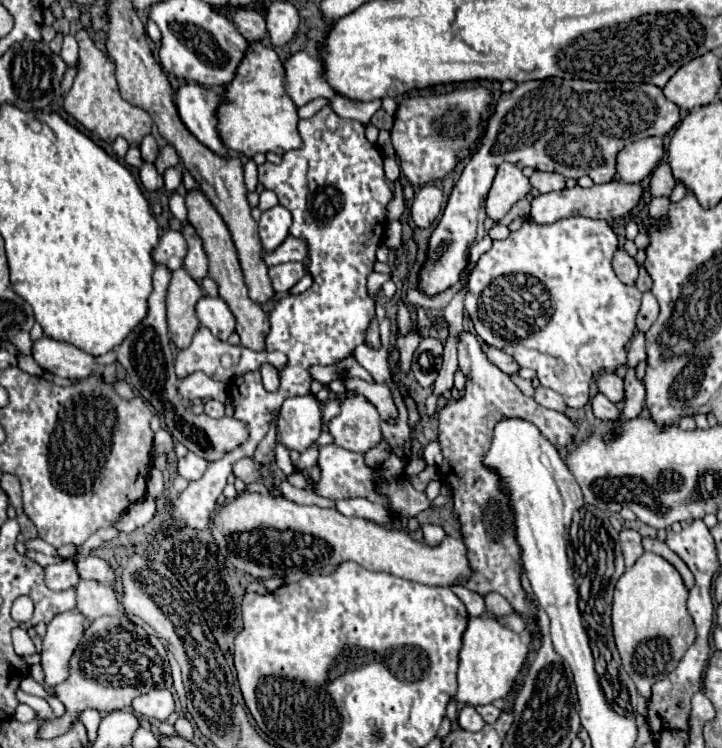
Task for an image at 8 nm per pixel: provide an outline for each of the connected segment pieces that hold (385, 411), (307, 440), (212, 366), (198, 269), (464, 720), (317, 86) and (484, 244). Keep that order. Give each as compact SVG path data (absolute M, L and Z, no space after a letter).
M346 378L346 390L354 390L362 396L366 396L380 412L380 418L384 422L390 422L394 418L398 418L398 408L394 404L394 398L392 398L392 392L388 388L388 384L377 384L364 382L360 378Z
M294 396L284 400L278 414L278 440L288 450L304 452L320 436L322 412L318 400L308 396Z
M200 328L196 334L194 334L194 340L192 344L186 348L186 350L180 350L178 356L176 356L176 376L178 378L186 378L194 372L204 372L208 374L210 378L214 380L220 380L220 382L230 382L232 378L240 376L240 374L246 374L250 370L258 370L258 366L262 362L270 362L272 366L276 366L278 370L286 368L288 364L288 358L282 354L282 352L252 352L248 348L242 348L241 345L230 346L228 342L222 342L222 340L216 340L216 336L212 336L212 332L208 332L208 328Z
M184 226L182 232L184 232L184 238L188 240L188 254L184 258L184 268L196 282L200 282L208 276L208 256L202 248L200 236L192 226Z
M464 706L458 714L458 724L464 728L464 730L470 730L470 732L478 732L484 728L484 720L482 716L476 712L474 706Z
M298 52L284 62L286 88L296 106L304 106L314 98L334 98L336 90L322 76L322 62Z
M486 234L482 240L474 242L474 246L470 248L470 264L468 264L470 270L474 268L474 264L478 262L478 258L480 258L486 250L490 250L490 246L492 246L492 238L490 238L488 234Z

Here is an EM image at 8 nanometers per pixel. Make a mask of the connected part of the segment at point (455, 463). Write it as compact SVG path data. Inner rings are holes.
M470 332L460 334L458 340L458 366L466 376L464 398L450 400L440 412L440 448L444 454L444 462L440 466L440 478L454 492L454 512L462 524L462 538L468 544L468 560L472 560L472 580L468 580L466 588L486 596L490 592L498 592L520 612L522 620L528 620L528 630L536 632L534 648L540 648L540 634L536 626L536 606L526 600L526 594L520 586L520 548L516 548L516 536L512 536L512 512L508 512L508 500L504 500L504 492L500 492L500 484L496 484L496 476L480 464L484 452L488 452L488 444L492 440L492 424L500 420L500 416L520 416L524 420L532 420L540 428L540 432L556 444L556 448L566 448L576 436L578 428L560 412L548 410L540 406L532 396L524 396L520 388L504 374L498 366L494 366L482 350L482 340Z

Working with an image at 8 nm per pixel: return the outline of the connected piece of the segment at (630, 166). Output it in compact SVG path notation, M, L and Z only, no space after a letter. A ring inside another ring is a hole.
M658 136L628 144L618 152L618 176L624 182L642 182L664 156L664 140Z

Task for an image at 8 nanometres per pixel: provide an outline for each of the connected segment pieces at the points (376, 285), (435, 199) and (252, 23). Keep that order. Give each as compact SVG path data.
M372 272L372 274L368 276L368 292L370 292L370 294L376 294L376 292L380 290L380 286L382 286L386 280L390 280L390 274Z
M424 186L414 196L414 202L410 208L410 214L412 214L412 220L416 222L416 226L428 228L436 220L436 216L440 214L442 202L444 202L444 196L438 186Z
M236 8L228 10L228 16L234 20L234 24L240 28L240 34L250 42L260 42L268 36L264 16L252 8Z

